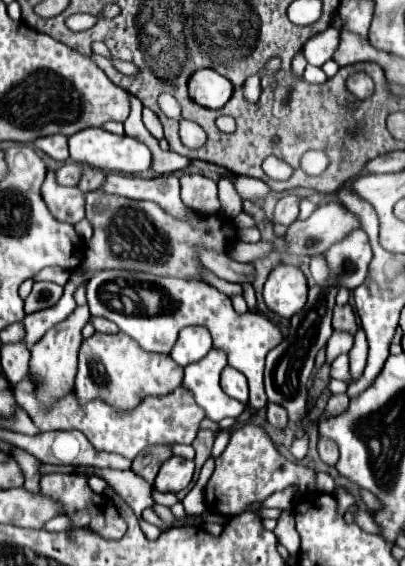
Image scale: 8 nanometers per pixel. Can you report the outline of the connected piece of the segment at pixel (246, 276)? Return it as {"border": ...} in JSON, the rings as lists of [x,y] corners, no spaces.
{"border":[[[200,251],[202,265],[212,271],[216,277],[230,281],[230,283],[250,283],[254,279],[254,265],[252,263],[238,263],[230,259],[226,253],[212,253],[212,251]]]}

